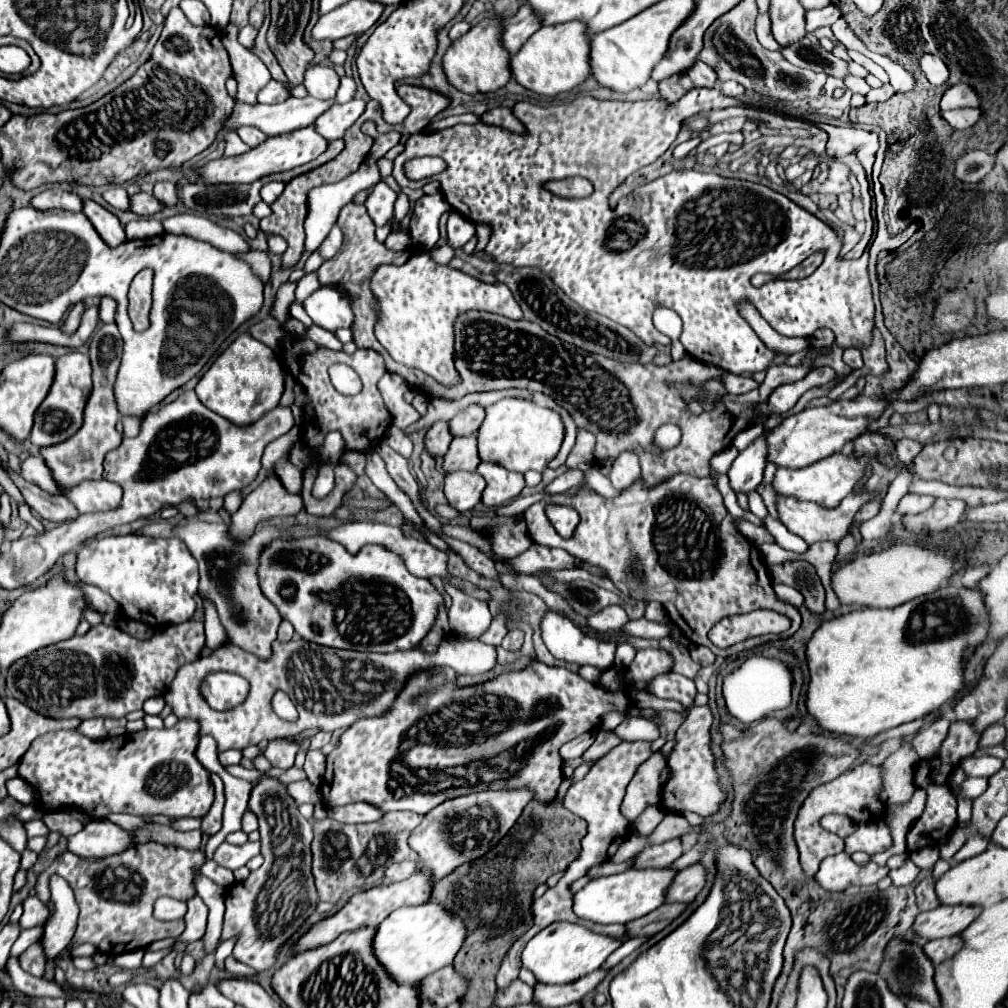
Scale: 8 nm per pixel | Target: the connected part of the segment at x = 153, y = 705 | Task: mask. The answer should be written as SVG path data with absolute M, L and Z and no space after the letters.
M154 696L154 698L148 698L142 708L144 708L146 714L156 714L156 716L158 716L158 714L162 712L162 706L164 706L164 704L166 704L166 702L164 702L162 696Z

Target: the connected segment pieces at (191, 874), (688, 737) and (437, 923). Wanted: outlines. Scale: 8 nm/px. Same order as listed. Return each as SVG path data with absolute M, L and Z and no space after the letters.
M148 842L136 848L128 848L120 854L106 858L76 858L74 854L60 854L38 878L36 894L42 902L50 898L50 878L52 874L68 880L70 888L76 894L76 902L80 906L78 928L74 934L74 942L88 942L98 948L102 954L118 954L126 950L146 948L154 940L162 938L178 938L184 932L184 920L162 922L156 920L152 910L154 902L160 896L172 896L176 900L188 902L196 896L196 874L204 864L204 852L186 850L174 844L158 844Z
M692 706L688 710L684 726L676 734L676 752L670 756L668 764L676 766L676 774L664 786L666 792L674 794L676 802L670 806L664 804L664 812L680 814L680 812L696 812L702 818L716 814L726 800L726 792L720 786L716 768L714 768L714 754L710 748L710 728L712 728L712 712L708 706Z
M438 902L420 906L404 906L394 910L376 932L374 954L380 964L396 978L396 982L418 982L428 974L454 962L454 956L462 948L466 938L466 926L458 914L446 910Z

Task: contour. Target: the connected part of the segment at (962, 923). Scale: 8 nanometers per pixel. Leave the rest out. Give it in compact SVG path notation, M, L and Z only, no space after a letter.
M942 904L930 912L920 912L914 922L914 930L926 940L954 936L966 930L980 912L982 912L982 906L962 906L962 904L944 906Z

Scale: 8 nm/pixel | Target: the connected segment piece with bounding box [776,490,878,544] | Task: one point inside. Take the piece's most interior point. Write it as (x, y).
(808, 520)

